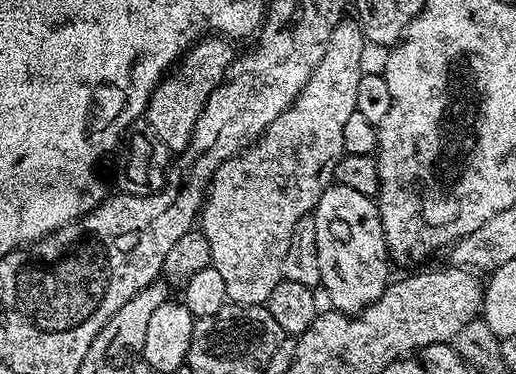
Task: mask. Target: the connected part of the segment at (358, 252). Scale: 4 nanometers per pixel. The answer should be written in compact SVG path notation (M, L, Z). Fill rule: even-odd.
M334 184L323 192L312 215L319 248L321 286L329 297L328 305L343 314L356 316L379 300L391 281L389 250L385 246L376 201L363 196L363 192Z

